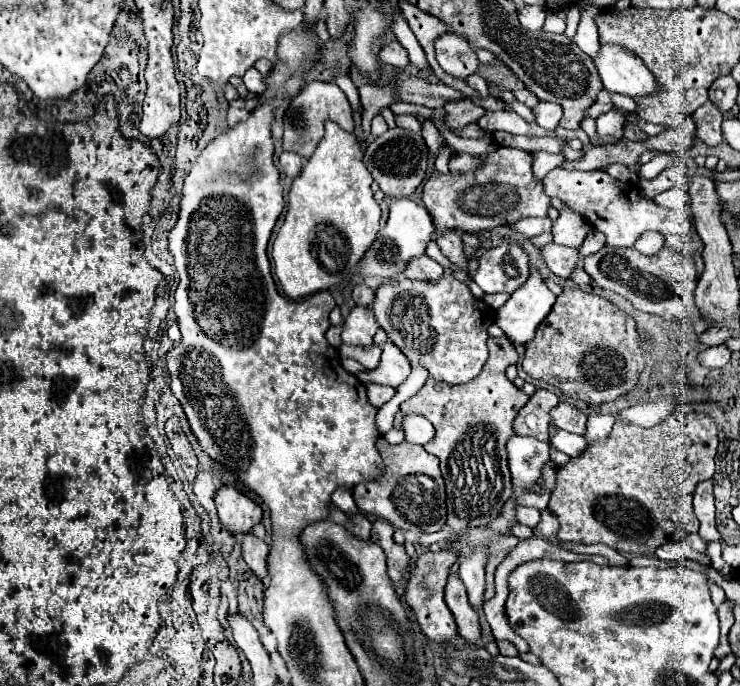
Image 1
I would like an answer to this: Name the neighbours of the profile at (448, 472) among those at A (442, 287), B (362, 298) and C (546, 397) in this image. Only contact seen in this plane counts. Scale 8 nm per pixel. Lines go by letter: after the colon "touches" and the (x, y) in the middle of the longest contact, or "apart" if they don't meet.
A: touches (470, 379)
B: apart
C: touches (517, 415)

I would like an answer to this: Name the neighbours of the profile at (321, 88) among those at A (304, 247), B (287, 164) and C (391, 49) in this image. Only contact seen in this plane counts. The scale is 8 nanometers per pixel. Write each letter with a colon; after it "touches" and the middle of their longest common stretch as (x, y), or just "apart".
A: touches (324, 133)
B: touches (295, 153)
C: apart

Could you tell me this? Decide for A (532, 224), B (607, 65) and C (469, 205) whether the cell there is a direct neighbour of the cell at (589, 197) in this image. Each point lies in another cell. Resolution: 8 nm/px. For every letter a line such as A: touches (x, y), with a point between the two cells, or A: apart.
A: apart
B: apart
C: touches (543, 189)

